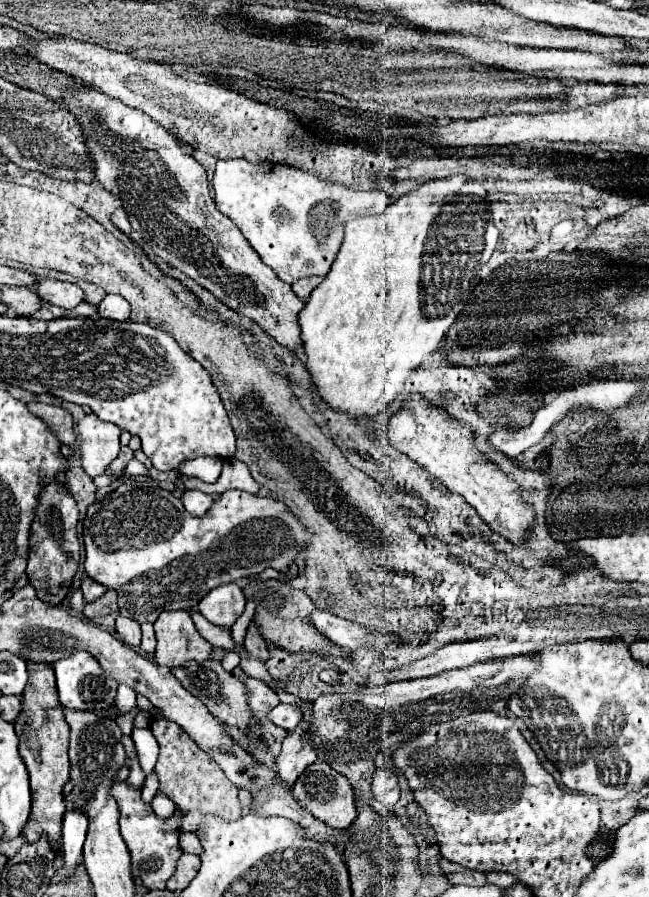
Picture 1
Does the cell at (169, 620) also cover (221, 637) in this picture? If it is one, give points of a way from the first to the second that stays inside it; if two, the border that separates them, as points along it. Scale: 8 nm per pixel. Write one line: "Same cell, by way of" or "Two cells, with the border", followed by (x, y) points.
Two cells, with the border (189, 610), (192, 621), (200, 635), (213, 646)

